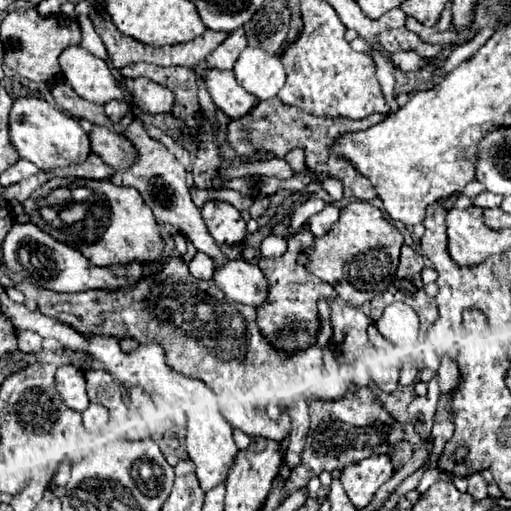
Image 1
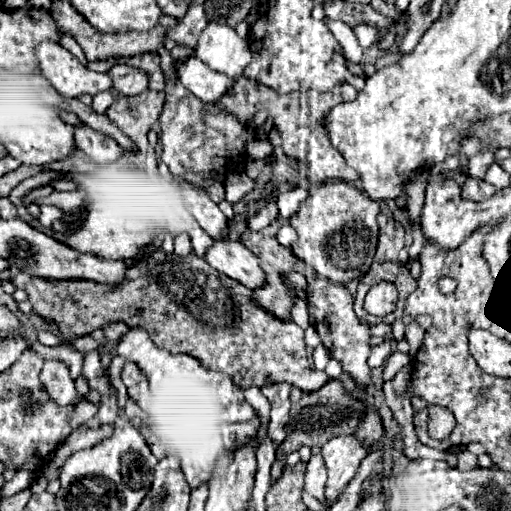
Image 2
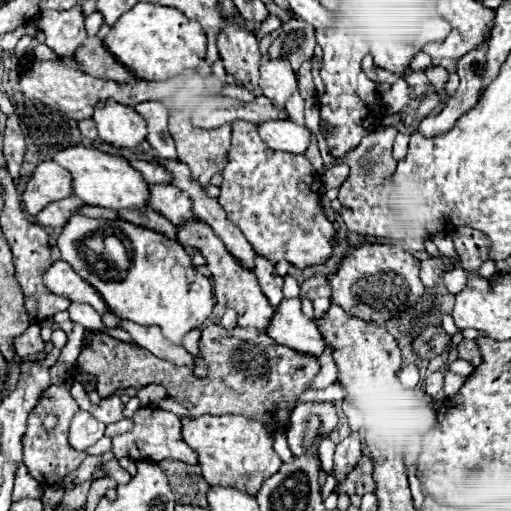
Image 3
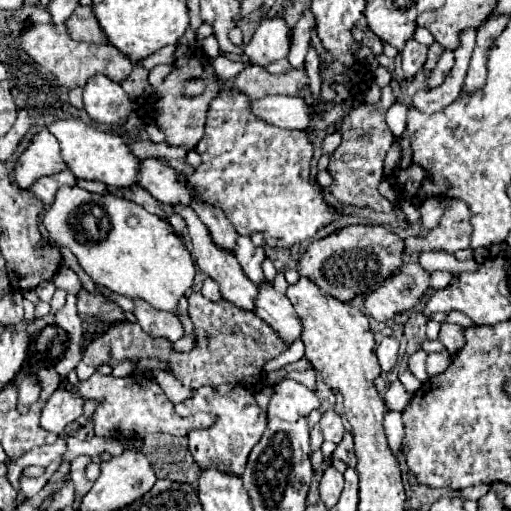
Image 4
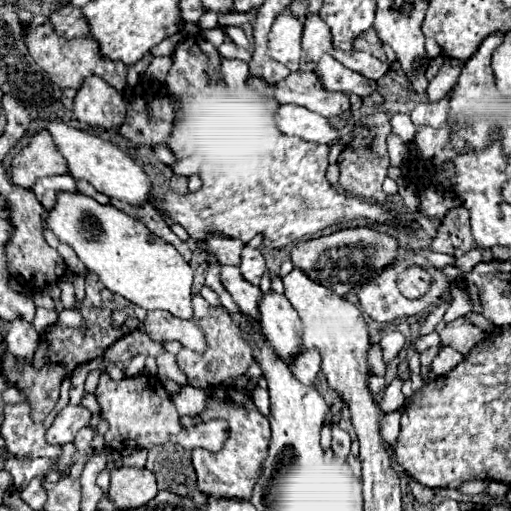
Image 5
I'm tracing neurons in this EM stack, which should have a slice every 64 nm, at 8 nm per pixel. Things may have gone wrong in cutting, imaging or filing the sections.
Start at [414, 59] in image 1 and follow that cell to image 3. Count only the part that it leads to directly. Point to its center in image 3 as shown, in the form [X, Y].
[399, 97]

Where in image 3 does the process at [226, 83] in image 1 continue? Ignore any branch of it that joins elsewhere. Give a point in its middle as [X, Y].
[281, 135]

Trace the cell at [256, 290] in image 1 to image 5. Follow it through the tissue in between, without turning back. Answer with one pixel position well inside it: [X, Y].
[281, 324]

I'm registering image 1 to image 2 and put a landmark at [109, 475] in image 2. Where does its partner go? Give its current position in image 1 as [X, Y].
[122, 481]

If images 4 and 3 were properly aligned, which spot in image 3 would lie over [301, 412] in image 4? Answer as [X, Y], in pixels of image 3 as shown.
[319, 445]

